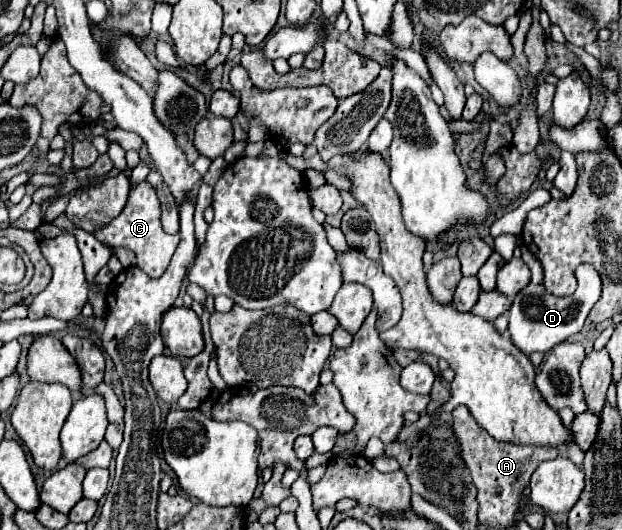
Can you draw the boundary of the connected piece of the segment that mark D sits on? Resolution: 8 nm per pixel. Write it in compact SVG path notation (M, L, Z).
M522 246L522 260L530 268L532 280L530 280L530 286L526 286L526 290L518 292L516 298L514 298L514 304L510 308L508 332L510 332L510 338L512 338L514 346L518 350L522 350L524 354L528 354L528 356L532 352L546 354L556 344L568 340L570 336L574 336L576 332L582 330L588 312L600 300L600 276L594 270L594 266L582 264L574 272L576 274L576 280L578 280L576 292L572 296L566 296L566 298L554 298L552 294L546 294L544 284L542 284L540 262L534 258L534 254L530 254L530 250L526 250L526 246Z

